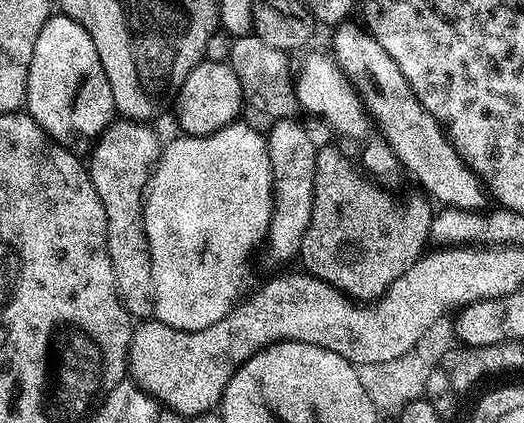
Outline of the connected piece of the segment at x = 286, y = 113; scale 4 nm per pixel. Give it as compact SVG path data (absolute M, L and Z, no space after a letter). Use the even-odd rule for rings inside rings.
M255 34L238 35L233 39L227 62L235 73L235 77L239 77L239 85L241 86L240 118L251 129L267 133L279 119L292 119L298 114L297 92L294 78L291 76L291 67L289 71L289 59L290 56L286 52L271 49L271 45L267 45L267 41L263 41Z

